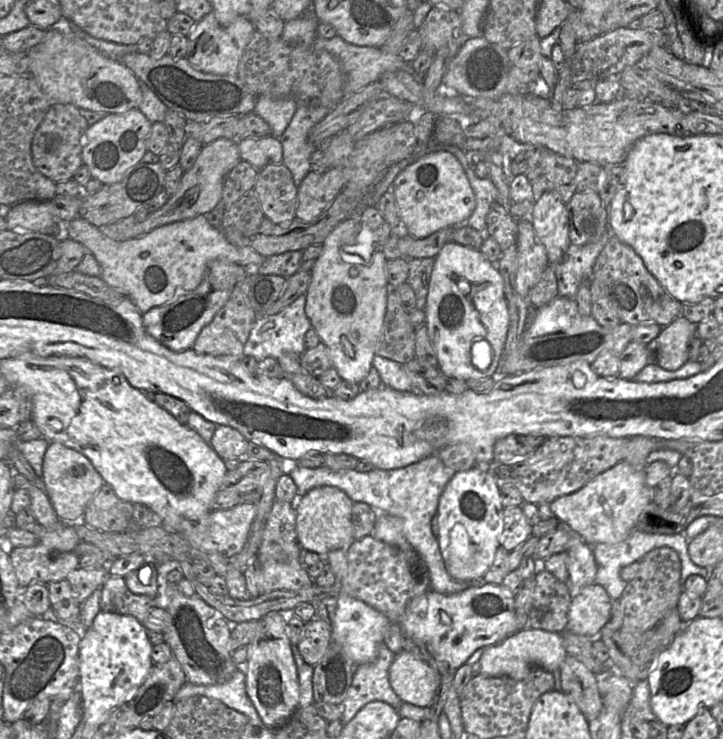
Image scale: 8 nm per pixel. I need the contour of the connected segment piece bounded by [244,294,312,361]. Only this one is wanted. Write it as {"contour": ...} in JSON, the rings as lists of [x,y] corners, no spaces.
{"contour":[[[304,294],[278,313],[270,316],[258,316],[244,345],[244,355],[252,356],[257,361],[266,357],[278,358],[284,353],[302,355],[306,350],[305,334],[312,328],[305,313],[305,303],[306,295]]]}

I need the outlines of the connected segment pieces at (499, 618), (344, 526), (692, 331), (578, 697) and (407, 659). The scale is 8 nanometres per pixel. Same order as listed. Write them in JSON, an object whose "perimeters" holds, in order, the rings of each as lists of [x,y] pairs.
{"perimeters":[[[[502,585],[471,586],[452,595],[433,589],[412,598],[401,617],[406,638],[422,643],[437,661],[445,661],[458,669],[479,648],[496,645],[516,633],[515,594]]],[[[320,486],[311,489],[295,502],[296,534],[299,545],[305,551],[326,556],[331,550],[342,548],[345,552],[352,543],[352,500],[340,489]]],[[[680,315],[662,327],[659,335],[647,344],[655,362],[661,368],[677,370],[689,361],[689,347],[696,335],[696,325]]],[[[571,655],[565,657],[559,671],[561,692],[573,698],[589,722],[595,719],[604,706],[595,673]]],[[[403,650],[390,665],[389,682],[402,702],[427,707],[439,689],[440,675],[426,661]]]]}

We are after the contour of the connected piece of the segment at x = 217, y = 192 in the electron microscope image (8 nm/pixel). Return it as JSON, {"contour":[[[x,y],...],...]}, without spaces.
{"contour":[[[219,138],[204,145],[192,168],[184,172],[176,193],[163,207],[150,213],[145,220],[137,221],[130,216],[113,224],[101,226],[100,230],[112,240],[127,241],[143,236],[162,225],[211,212],[221,201],[225,177],[241,160],[237,141]]]}

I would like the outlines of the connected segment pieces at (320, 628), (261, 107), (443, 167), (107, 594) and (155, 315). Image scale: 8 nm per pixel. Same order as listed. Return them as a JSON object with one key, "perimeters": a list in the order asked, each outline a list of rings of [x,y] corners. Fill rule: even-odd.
{"perimeters":[[[[313,618],[304,624],[297,648],[308,665],[315,666],[332,642],[330,624]]],[[[257,97],[254,113],[262,117],[271,128],[271,135],[280,138],[290,124],[298,101],[295,98]]],[[[444,150],[425,155],[407,166],[394,180],[391,191],[402,227],[414,238],[425,238],[447,227],[467,226],[466,222],[476,207],[476,198],[462,164],[453,154]]],[[[109,575],[102,586],[101,611],[131,615],[142,623],[153,607],[157,607],[157,596],[134,594],[123,577]]],[[[226,259],[209,261],[202,282],[194,290],[142,314],[145,330],[172,351],[191,349],[203,327],[211,322],[218,310],[228,301],[235,285],[246,276],[246,269],[237,263]]]]}

